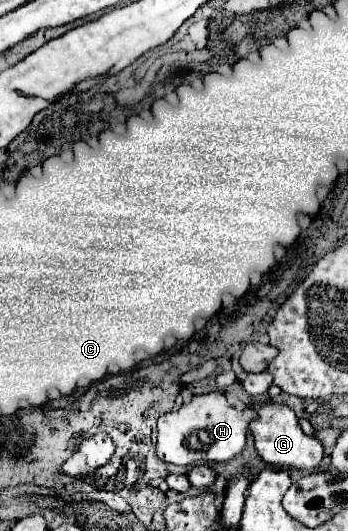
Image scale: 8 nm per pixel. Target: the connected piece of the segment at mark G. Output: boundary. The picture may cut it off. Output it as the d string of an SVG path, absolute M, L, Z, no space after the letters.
M268 401L268 403L252 403L250 407L258 413L258 417L250 423L250 433L254 435L258 455L266 463L280 467L280 469L284 467L316 469L316 465L322 461L322 445L316 437L308 437L302 433L298 419L288 405Z

